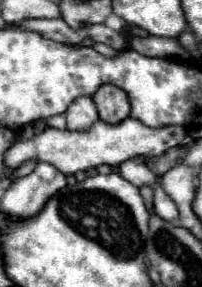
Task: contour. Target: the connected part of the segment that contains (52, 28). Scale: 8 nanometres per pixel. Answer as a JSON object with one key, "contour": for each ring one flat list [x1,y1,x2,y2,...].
{"contour":[[60,17,58,19,28,19,28,21,16,23,16,25,22,29,28,29,28,31,38,31,44,37,48,37,52,41,60,41,60,43,80,45,82,39,86,37,82,31,70,29]]}

